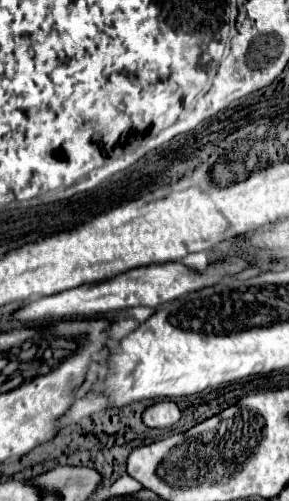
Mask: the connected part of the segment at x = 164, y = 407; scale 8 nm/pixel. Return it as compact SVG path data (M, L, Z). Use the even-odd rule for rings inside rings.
M162 400L156 402L152 406L148 406L142 414L142 422L148 428L170 428L172 424L176 424L180 420L180 410L174 402L170 400Z

